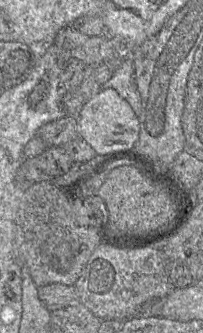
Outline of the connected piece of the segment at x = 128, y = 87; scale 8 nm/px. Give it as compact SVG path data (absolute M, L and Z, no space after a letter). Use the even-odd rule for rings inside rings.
M132 54L123 60L121 66L114 71L112 77L100 87L100 91L108 88L115 89L130 104L139 119L139 115L142 112L142 102L135 82Z

